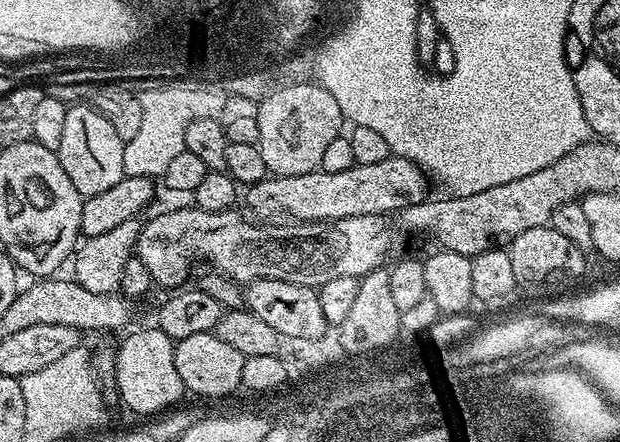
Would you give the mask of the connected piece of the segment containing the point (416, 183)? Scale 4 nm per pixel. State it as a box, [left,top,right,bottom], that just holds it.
[244,155,429,222]

